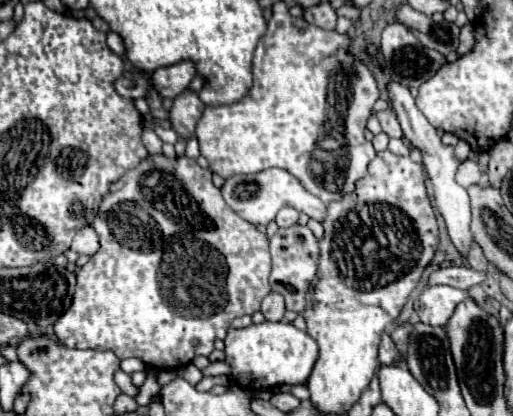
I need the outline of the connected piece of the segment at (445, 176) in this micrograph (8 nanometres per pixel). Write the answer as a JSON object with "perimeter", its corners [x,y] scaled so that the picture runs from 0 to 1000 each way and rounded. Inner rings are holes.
{"perimeter":[[[760,200],[756,204],[756,224],[760,224],[760,238],[764,238],[764,252],[768,252],[768,267],[776,276],[776,291],[784,300],[784,315],[788,315],[788,329],[799,334],[799,344],[823,368],[823,382],[827,382],[827,397],[834,406],[834,421],[838,421],[838,435],[842,435],[842,450],[846,450],[846,474],[850,474],[850,493],[869,531],[869,546],[873,546],[873,560],[877,560],[877,575],[881,584],[889,589],[893,608],[901,618],[912,618],[916,599],[920,599],[920,560],[916,560],[916,488],[912,488],[912,464],[904,450],[897,450],[885,430],[893,401],[897,401],[897,382],[889,377],[885,368],[885,349],[869,349],[862,344],[850,305],[842,305],[830,281],[815,267],[815,257],[807,252],[807,233],[799,228],[799,219],[791,209],[780,209],[776,200]]]}

